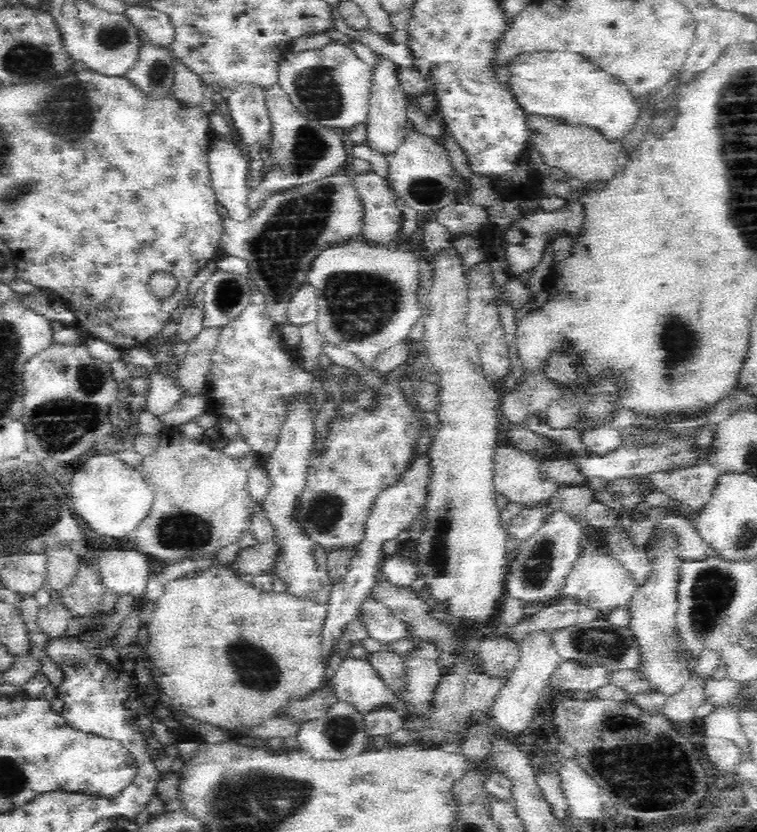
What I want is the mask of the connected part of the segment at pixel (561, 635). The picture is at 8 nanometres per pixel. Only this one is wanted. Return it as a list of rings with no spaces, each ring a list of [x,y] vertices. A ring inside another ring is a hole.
[[[599,619],[578,626],[560,628],[553,632],[552,639],[558,649],[561,659],[574,658],[583,664],[600,664],[612,671],[637,670],[645,666],[643,655],[640,653],[640,644],[635,633],[628,628],[617,628],[610,625],[607,620]]]

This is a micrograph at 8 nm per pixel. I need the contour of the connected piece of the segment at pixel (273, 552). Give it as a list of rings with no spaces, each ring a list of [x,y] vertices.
[[[271,540],[262,542],[262,544],[257,543],[241,549],[236,560],[228,566],[235,574],[248,573],[254,576],[271,572],[275,568],[280,552],[282,552],[280,541]]]

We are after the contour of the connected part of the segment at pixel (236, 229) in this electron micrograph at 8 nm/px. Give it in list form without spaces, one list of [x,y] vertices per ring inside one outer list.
[[[348,171],[333,175],[320,181],[301,185],[290,190],[277,191],[269,195],[248,220],[240,222],[225,216],[223,219],[221,246],[227,255],[232,255],[246,261],[250,274],[248,280],[252,287],[260,291],[264,298],[263,306],[270,318],[278,325],[287,322],[287,306],[293,294],[300,286],[307,283],[308,275],[313,268],[314,260],[322,252],[332,249],[341,242],[362,235],[363,205],[352,183]]]

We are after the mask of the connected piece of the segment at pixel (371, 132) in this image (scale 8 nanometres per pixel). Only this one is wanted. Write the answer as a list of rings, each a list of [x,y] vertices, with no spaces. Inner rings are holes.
[[[378,56],[378,63],[373,68],[372,88],[368,101],[368,118],[365,119],[366,138],[365,144],[370,147],[370,150],[382,157],[392,157],[400,144],[404,142],[404,137],[408,131],[406,126],[409,122],[406,117],[407,109],[407,94],[404,93],[402,87],[395,74],[396,64],[387,58]]]

